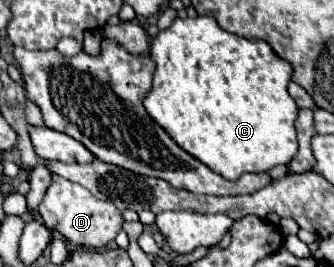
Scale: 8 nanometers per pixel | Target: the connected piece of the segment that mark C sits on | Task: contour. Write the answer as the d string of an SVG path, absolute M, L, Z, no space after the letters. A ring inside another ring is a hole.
M196 16L196 18L176 18L172 22L170 28L162 30L150 44L150 58L154 60L156 64L156 70L154 70L154 82L152 82L152 90L148 92L148 96L144 98L144 108L146 112L152 116L152 120L162 126L168 136L182 148L186 150L190 156L194 156L196 160L200 160L202 164L206 164L212 172L224 176L226 180L238 180L244 172L268 172L270 168L278 166L278 164L288 164L296 152L298 152L298 142L296 142L296 130L294 130L294 122L296 122L296 116L298 116L298 106L296 102L292 100L292 96L288 94L288 82L292 80L292 66L278 58L272 48L268 46L268 42L264 40L258 40L258 42L252 42L252 40L246 40L242 36L236 36L232 32L226 32L218 26L218 22L212 18L212 16Z

